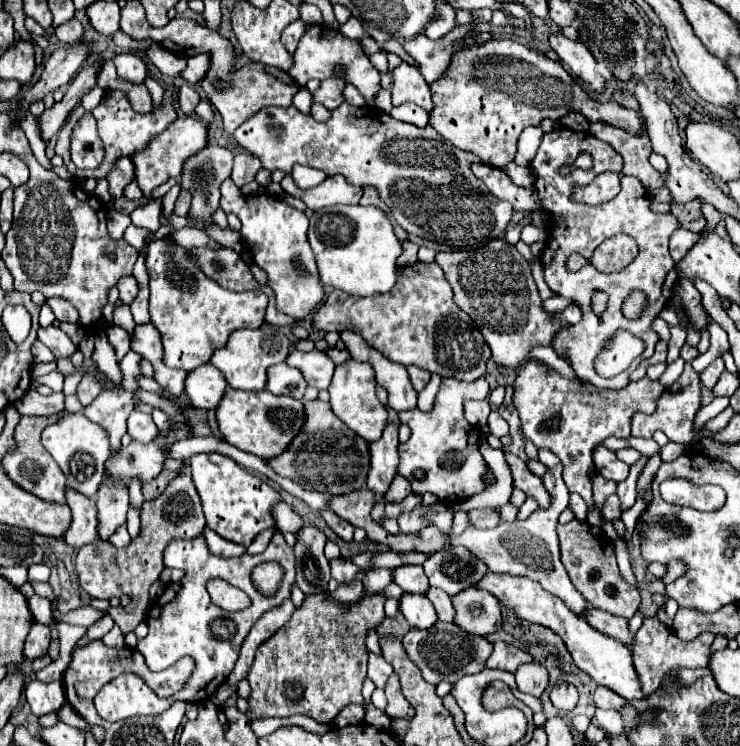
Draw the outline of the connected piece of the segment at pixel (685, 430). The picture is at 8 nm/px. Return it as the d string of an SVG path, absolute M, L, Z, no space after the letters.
M685 364L685 370L681 374L681 378L667 390L663 392L663 396L659 398L659 408L655 414L651 416L635 416L635 420L631 422L633 428L633 436L635 438L651 438L651 434L655 430L663 430L667 434L667 438L671 442L679 442L679 444L691 444L695 438L695 428L693 428L693 418L701 408L701 384L699 375L691 368L691 364Z

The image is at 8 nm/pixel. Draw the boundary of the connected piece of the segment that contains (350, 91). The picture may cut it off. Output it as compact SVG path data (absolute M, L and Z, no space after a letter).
M353 84L345 86L345 102L355 104L355 106L365 106L367 104L365 98L363 98L363 94L359 94L359 90Z

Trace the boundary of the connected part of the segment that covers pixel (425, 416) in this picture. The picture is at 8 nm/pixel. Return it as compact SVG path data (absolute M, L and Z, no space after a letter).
M443 378L441 390L435 396L435 404L431 412L421 412L419 408L413 408L398 413L399 421L409 424L411 428L409 442L399 446L399 454L401 454L399 474L411 480L415 494L431 492L439 496L439 500L443 502L457 502L483 492L485 460L479 454L479 430L469 425L463 418L463 402L483 400L487 398L487 394L489 394L489 384L485 378L479 378L475 382Z

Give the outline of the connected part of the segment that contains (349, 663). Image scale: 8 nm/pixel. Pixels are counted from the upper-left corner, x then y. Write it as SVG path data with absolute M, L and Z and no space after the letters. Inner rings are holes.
M383 592L363 600L363 604L357 604L347 612L341 602L327 602L325 594L307 596L303 606L293 612L293 618L257 650L247 676L253 688L247 718L305 714L321 724L329 724L347 704L361 704L365 707L366 724L388 730L391 719L385 712L367 704L361 696L361 684L367 678L367 646L363 640L367 628L377 628L385 618L383 604Z

